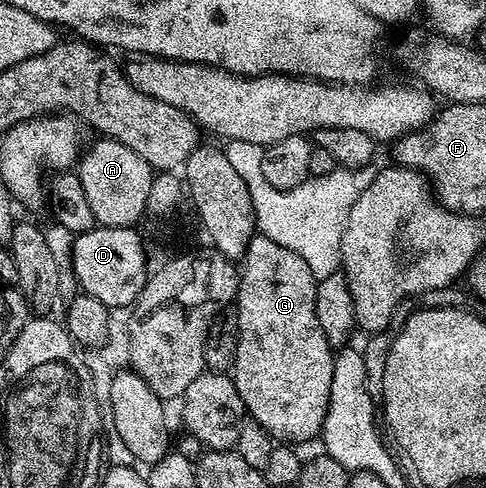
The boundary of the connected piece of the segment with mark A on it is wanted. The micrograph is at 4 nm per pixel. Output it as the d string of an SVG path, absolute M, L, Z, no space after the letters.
M106 136L98 139L77 163L77 173L85 188L85 200L89 200L89 208L93 208L93 216L99 226L136 225L139 217L147 214L147 201L153 171L133 148L125 148L125 144L116 142Z

